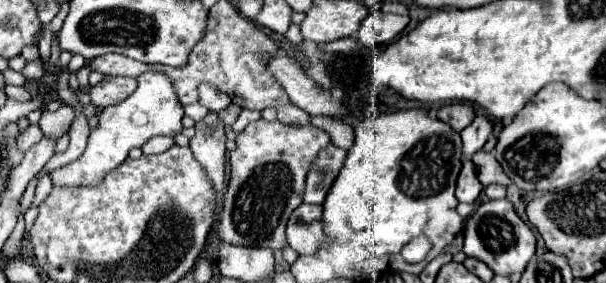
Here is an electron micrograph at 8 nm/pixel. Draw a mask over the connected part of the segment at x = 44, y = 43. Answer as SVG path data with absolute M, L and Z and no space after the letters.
M44 26L44 28L42 28L42 32L44 32L44 38L38 42L38 48L40 48L40 58L42 58L44 62L48 62L48 58L50 58L50 42L52 42L52 32L48 30L48 26Z

